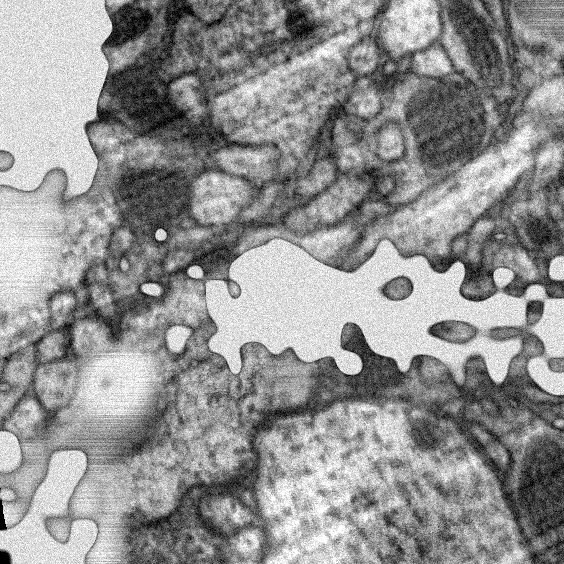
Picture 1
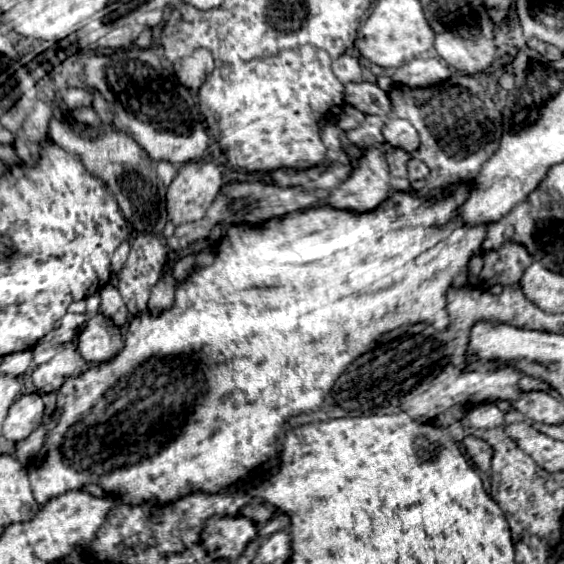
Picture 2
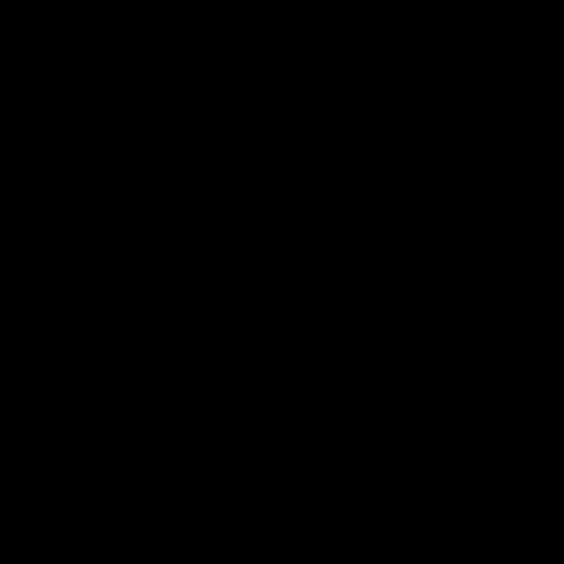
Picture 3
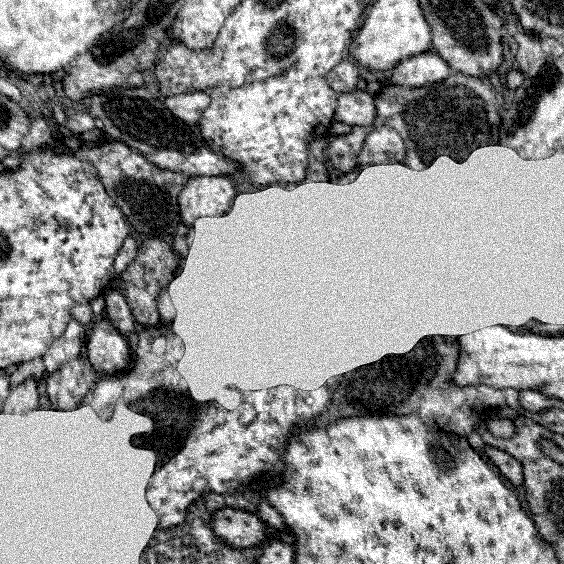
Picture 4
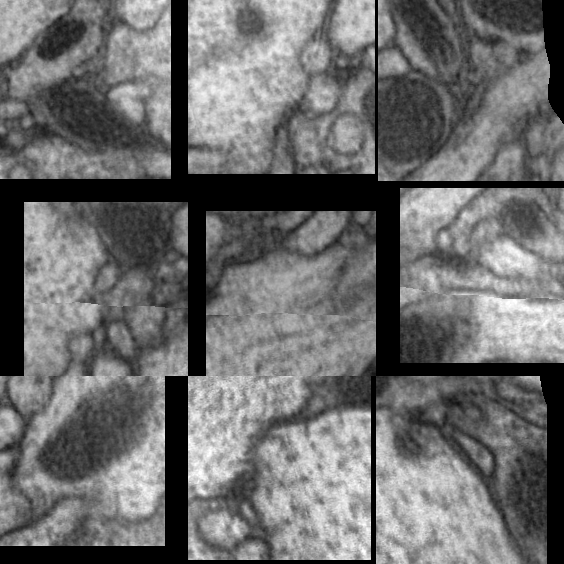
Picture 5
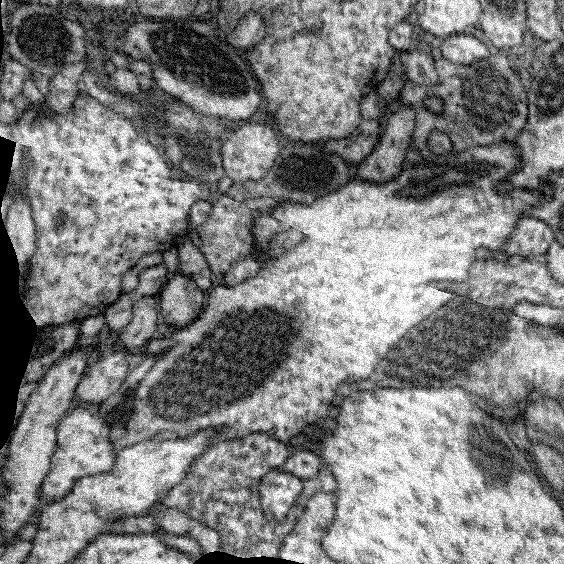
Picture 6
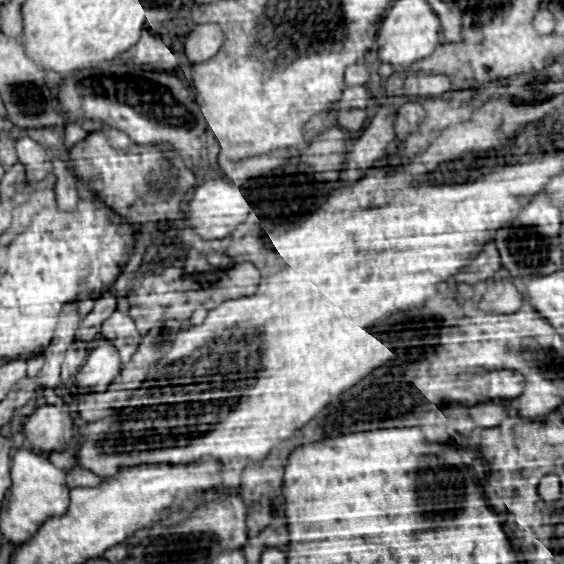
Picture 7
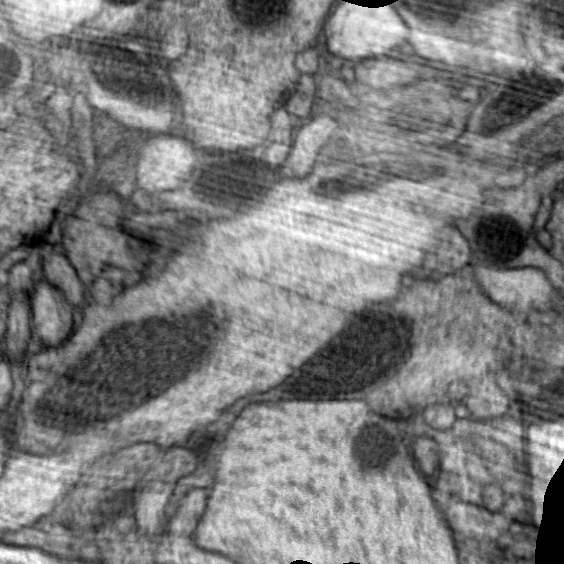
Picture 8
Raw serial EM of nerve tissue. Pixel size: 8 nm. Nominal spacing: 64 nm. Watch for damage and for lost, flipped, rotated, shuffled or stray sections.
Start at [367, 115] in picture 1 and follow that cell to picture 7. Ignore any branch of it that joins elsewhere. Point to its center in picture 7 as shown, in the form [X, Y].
[411, 114]

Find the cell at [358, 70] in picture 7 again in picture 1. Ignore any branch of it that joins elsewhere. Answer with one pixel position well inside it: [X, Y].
[364, 58]

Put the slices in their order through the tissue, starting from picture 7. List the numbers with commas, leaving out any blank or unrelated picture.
7, 8, 6, 2, 4, 5, 1

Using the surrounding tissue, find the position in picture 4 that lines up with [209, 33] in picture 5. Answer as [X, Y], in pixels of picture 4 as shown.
[247, 57]

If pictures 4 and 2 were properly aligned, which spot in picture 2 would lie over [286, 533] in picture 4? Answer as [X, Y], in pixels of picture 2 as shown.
[278, 524]

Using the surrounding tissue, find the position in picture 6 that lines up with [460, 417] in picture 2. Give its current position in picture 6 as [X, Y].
[520, 410]

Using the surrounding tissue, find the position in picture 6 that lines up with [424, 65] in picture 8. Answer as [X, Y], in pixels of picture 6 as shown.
[489, 43]

